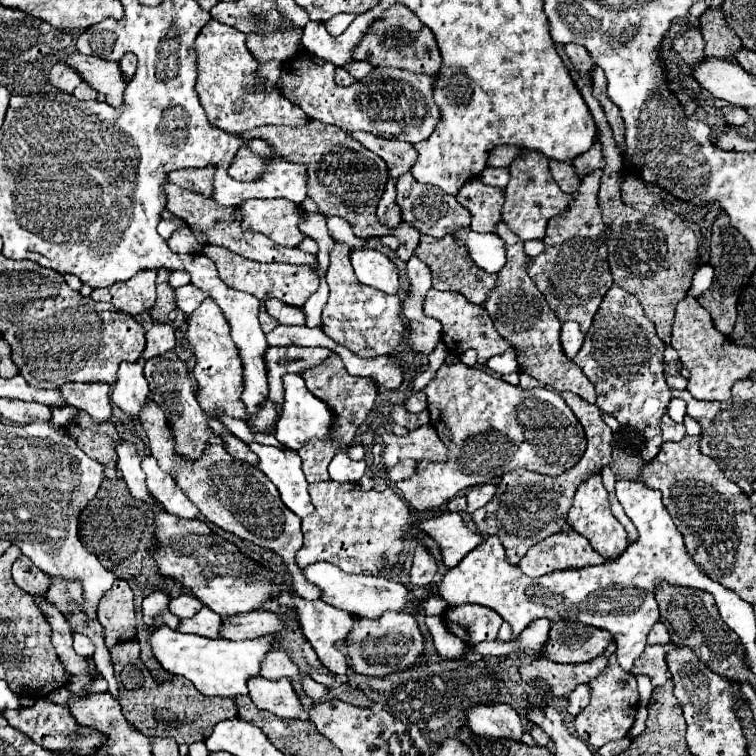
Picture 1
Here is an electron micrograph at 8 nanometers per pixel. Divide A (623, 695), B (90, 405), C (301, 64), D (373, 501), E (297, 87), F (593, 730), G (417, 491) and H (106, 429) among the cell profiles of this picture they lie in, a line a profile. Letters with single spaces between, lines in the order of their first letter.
A F
B
C E
D
G
H

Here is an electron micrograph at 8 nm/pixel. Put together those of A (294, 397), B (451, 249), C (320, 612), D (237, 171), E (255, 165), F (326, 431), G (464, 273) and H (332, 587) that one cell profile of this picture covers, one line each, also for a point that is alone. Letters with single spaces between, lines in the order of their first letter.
A F
B G
C
D E
H

